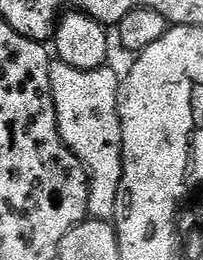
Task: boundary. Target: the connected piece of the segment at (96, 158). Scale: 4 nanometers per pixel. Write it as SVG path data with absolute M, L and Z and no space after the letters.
M56 60L50 68L50 88L58 116L60 139L70 152L74 152L74 156L78 156L88 173L88 213L99 222L112 222L118 208L118 188L124 167L120 123L121 75L116 75L108 66L97 70L79 70Z

